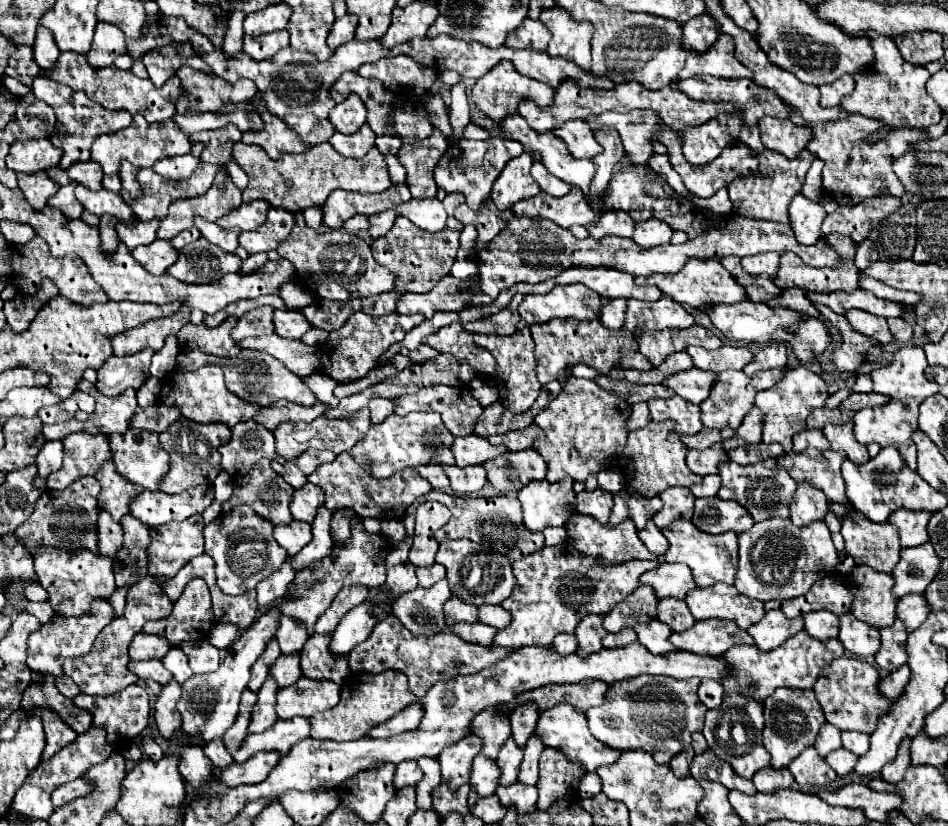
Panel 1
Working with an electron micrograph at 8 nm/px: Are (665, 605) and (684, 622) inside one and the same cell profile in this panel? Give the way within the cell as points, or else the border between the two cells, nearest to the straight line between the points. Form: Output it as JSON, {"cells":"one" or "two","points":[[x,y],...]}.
{"cells":"one","points":[[686,614]]}

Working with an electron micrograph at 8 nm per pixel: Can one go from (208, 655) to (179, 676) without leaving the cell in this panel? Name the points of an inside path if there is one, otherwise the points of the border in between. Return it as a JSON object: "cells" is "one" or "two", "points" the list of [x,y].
{"cells":"two","points":[[179,646],[180,648],[182,648],[182,650],[185,650],[185,653],[187,654],[187,659],[189,661],[190,668],[192,669],[193,675]]}

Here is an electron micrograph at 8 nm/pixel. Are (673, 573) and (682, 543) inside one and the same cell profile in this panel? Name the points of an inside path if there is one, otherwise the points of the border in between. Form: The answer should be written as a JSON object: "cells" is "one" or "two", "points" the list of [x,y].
{"cells":"two","points":[[663,562],[682,563],[683,565],[690,567],[692,576],[694,577],[694,582],[696,583],[697,587]]}

